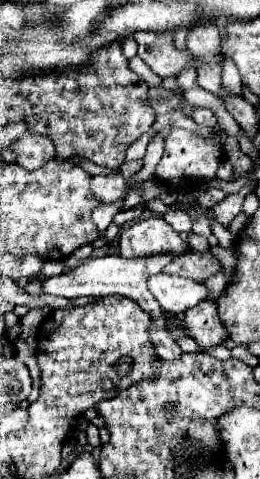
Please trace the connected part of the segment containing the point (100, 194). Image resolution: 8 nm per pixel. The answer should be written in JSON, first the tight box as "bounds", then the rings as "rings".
{"bounds":[92,176,126,204],"rings":[[[94,176],[92,178],[92,194],[104,204],[110,204],[122,198],[124,190],[126,190],[126,180],[122,176]]]}

